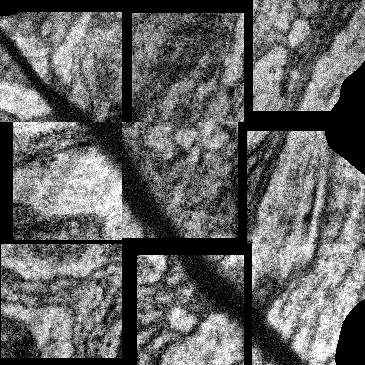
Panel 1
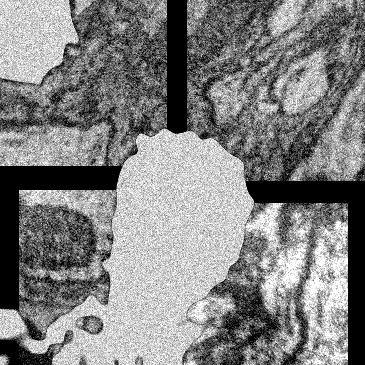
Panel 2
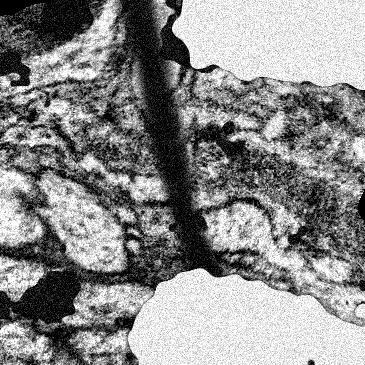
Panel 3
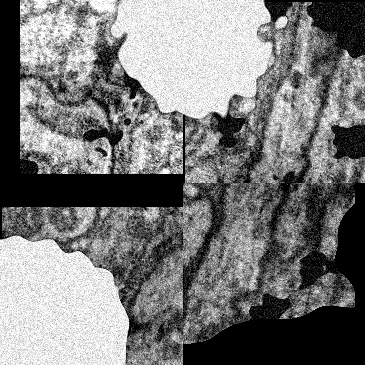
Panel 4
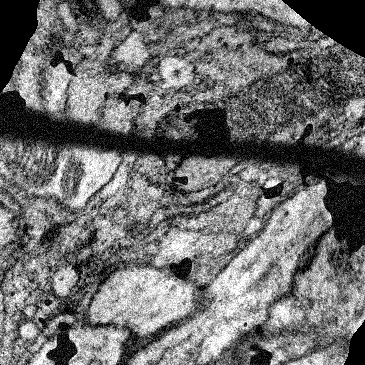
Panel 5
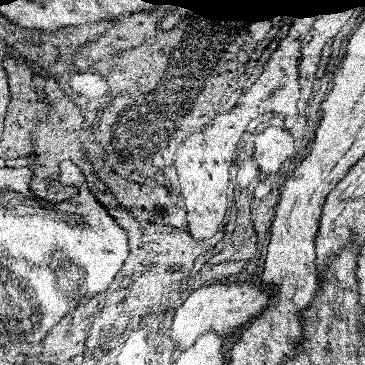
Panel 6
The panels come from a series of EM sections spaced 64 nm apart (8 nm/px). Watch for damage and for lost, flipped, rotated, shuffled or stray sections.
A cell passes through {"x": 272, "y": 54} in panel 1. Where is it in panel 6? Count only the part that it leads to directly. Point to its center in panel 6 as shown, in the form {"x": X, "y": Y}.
{"x": 271, "y": 149}

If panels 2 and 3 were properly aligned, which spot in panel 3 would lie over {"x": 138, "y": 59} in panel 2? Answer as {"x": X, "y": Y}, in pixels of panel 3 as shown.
{"x": 249, "y": 151}

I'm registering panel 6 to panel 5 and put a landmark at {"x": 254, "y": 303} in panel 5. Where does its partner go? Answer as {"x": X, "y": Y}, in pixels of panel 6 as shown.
{"x": 300, "y": 280}

